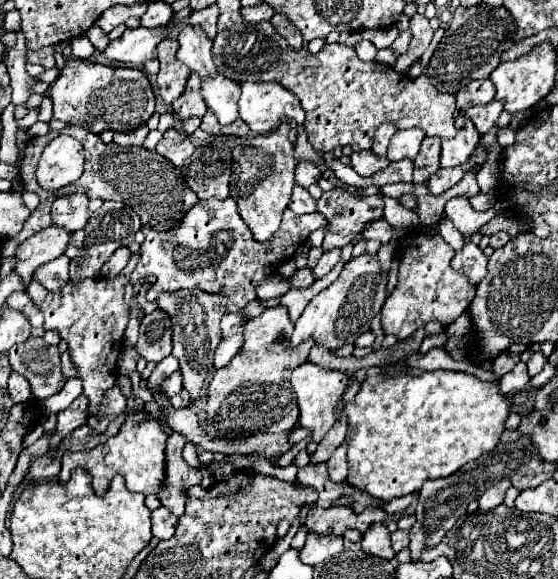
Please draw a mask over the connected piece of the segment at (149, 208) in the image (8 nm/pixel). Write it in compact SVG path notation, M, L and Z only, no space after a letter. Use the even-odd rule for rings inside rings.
M69 125L67 135L79 139L79 143L83 145L85 171L75 183L71 183L63 191L43 191L37 183L33 183L35 163L27 163L27 155L41 155L45 145L51 141L51 133L47 133L43 137L33 137L27 143L21 179L23 179L23 185L27 191L33 191L39 195L39 199L41 199L39 205L51 207L59 195L77 191L77 193L85 193L89 197L123 201L127 207L133 207L133 211L143 219L143 225L153 225L153 229L157 229L157 231L167 231L167 229L177 227L177 223L181 223L181 217L185 215L185 209L197 203L197 195L185 185L181 169L173 167L173 163L169 163L157 151L147 151L143 147L121 147L117 143L103 143L99 135L91 133L85 127Z

